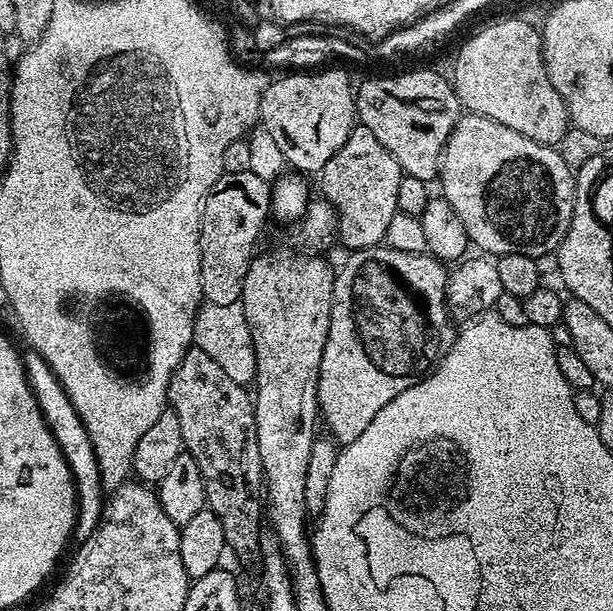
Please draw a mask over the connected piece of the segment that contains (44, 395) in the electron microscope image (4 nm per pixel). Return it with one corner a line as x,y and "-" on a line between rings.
27,349
22,354
22,365
26,367
26,378
30,382
30,391
36,396
44,420
48,424
60,452
66,457
71,474
74,475
77,506
72,534
75,539
85,540
97,527
100,521
100,511
104,506
102,499
104,490
100,485
100,471
92,448
92,440
80,420
76,408
70,403
70,398
64,392
62,385
58,383
58,378
52,372
50,365
35,350
31,349

